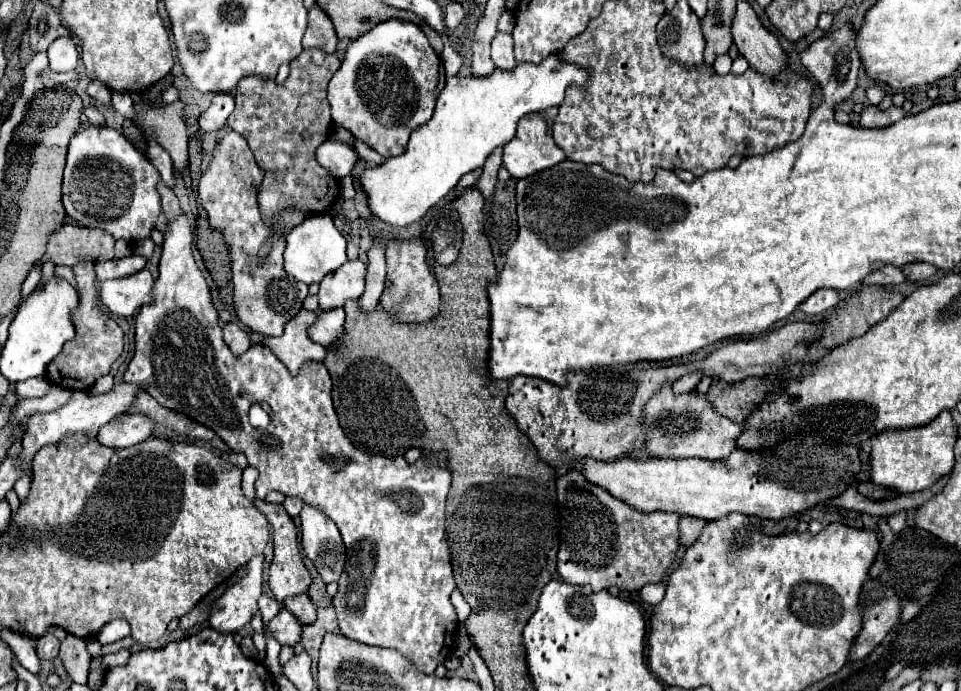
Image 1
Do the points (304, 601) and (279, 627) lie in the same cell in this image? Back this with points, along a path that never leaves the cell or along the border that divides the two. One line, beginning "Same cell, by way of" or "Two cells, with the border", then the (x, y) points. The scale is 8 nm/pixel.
Two cells, with the border (282, 607), (296, 615), (296, 617), (299, 619), (299, 622), (303, 626)

